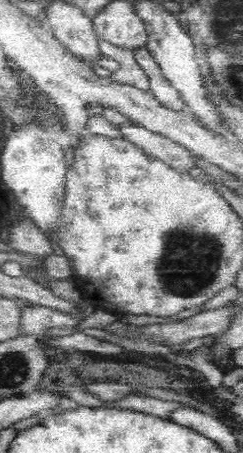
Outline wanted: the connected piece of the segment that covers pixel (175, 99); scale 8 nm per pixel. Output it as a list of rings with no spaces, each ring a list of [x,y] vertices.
[[[141,49],[141,51],[135,51],[133,55],[135,55],[137,63],[149,78],[150,84],[148,89],[155,94],[155,97],[161,104],[175,110],[188,110],[179,91],[163,77],[161,68],[153,61],[153,58],[148,54],[148,51],[146,49]]]

